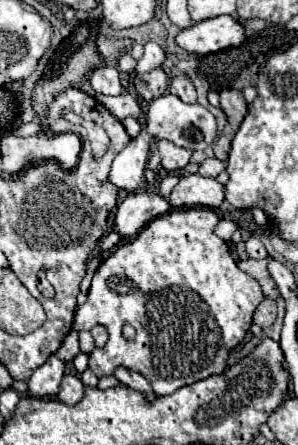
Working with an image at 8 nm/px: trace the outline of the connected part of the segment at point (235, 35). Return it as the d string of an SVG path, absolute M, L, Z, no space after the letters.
M216 16L182 30L176 36L180 48L194 54L212 54L246 40L244 26L236 16Z

